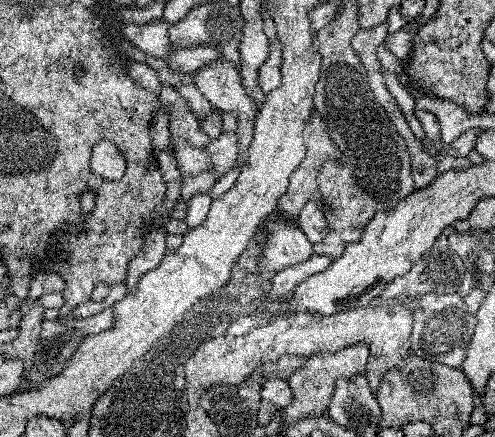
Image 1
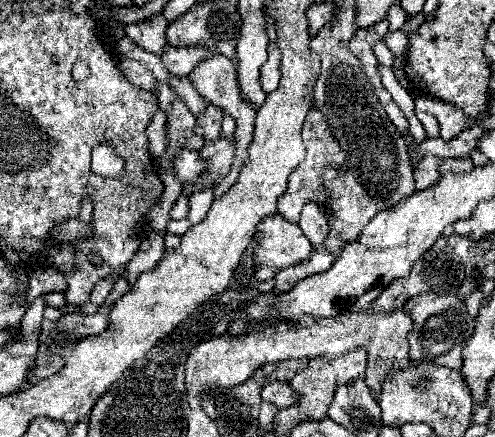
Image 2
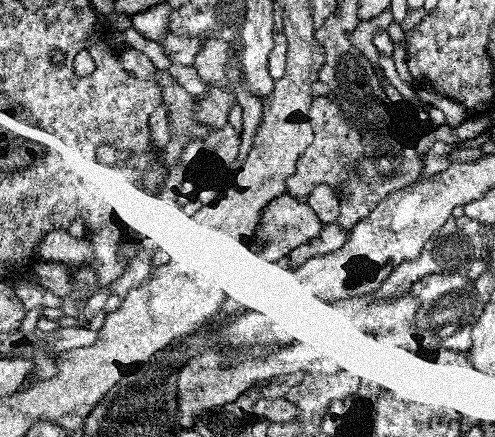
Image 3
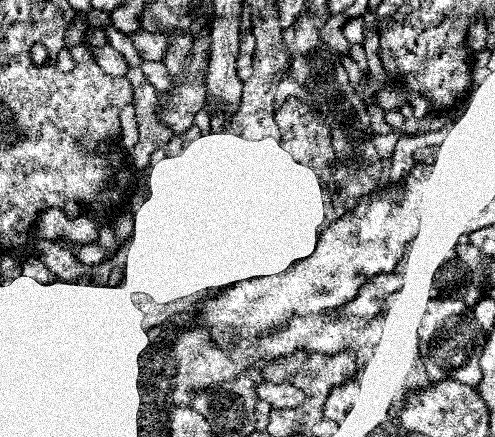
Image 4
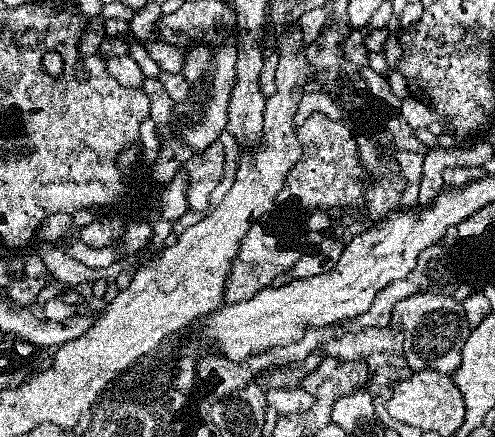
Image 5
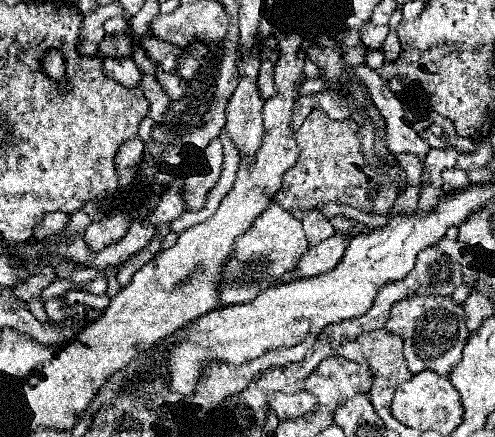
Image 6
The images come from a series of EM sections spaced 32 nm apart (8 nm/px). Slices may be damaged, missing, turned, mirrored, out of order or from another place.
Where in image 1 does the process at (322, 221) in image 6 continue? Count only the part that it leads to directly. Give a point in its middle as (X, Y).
(312, 219)

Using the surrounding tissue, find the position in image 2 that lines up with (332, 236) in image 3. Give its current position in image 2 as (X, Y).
(321, 257)

